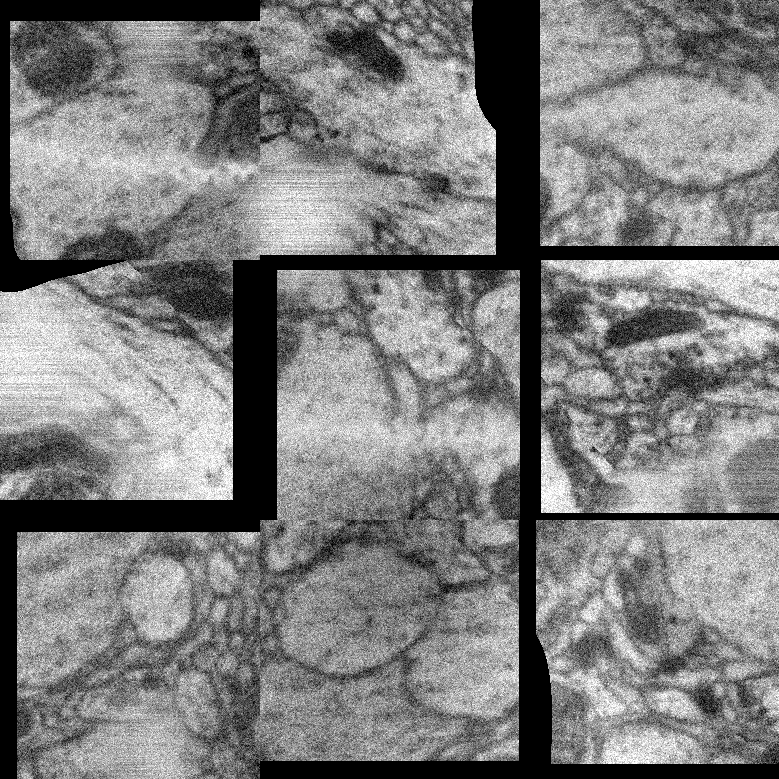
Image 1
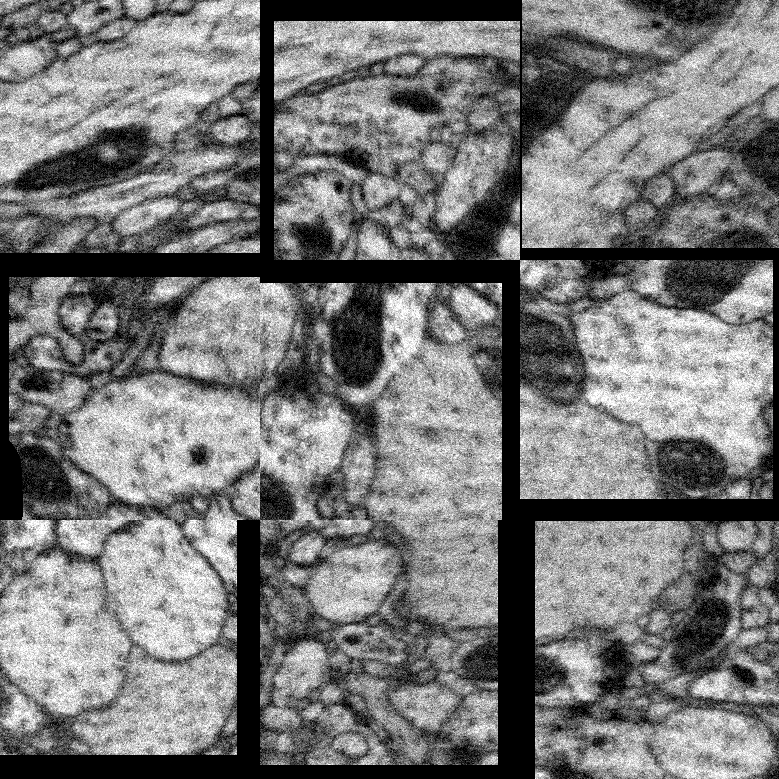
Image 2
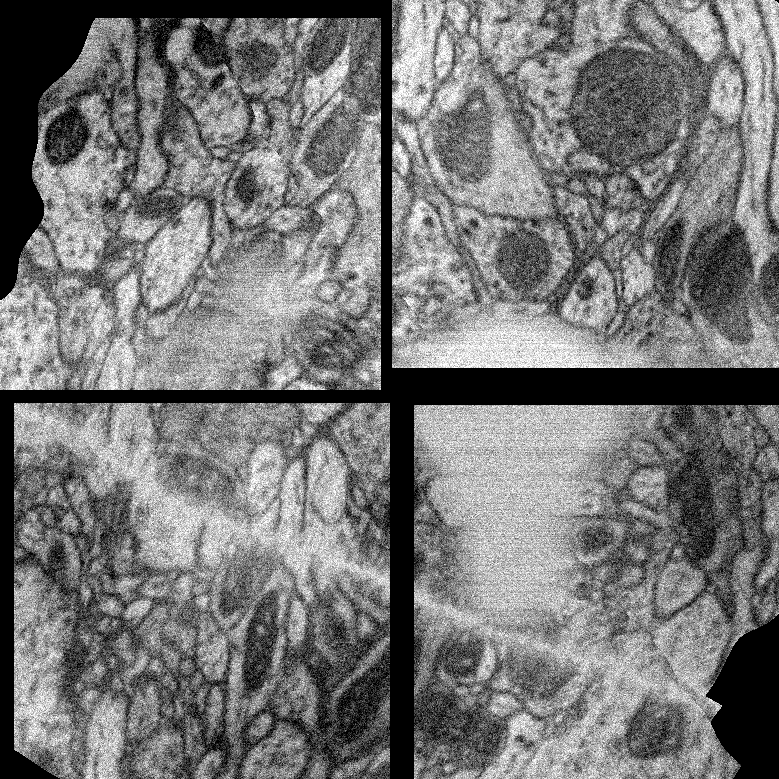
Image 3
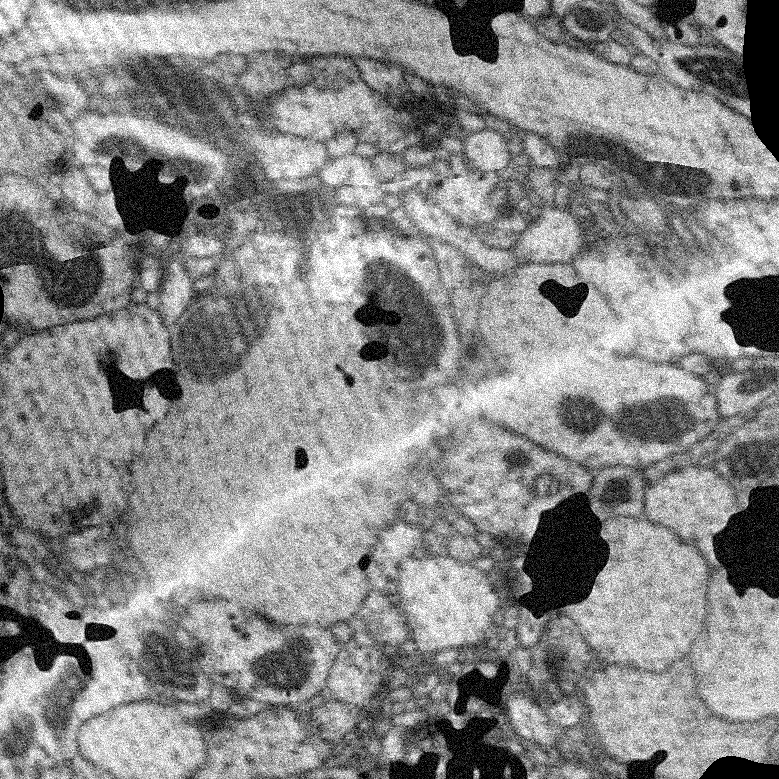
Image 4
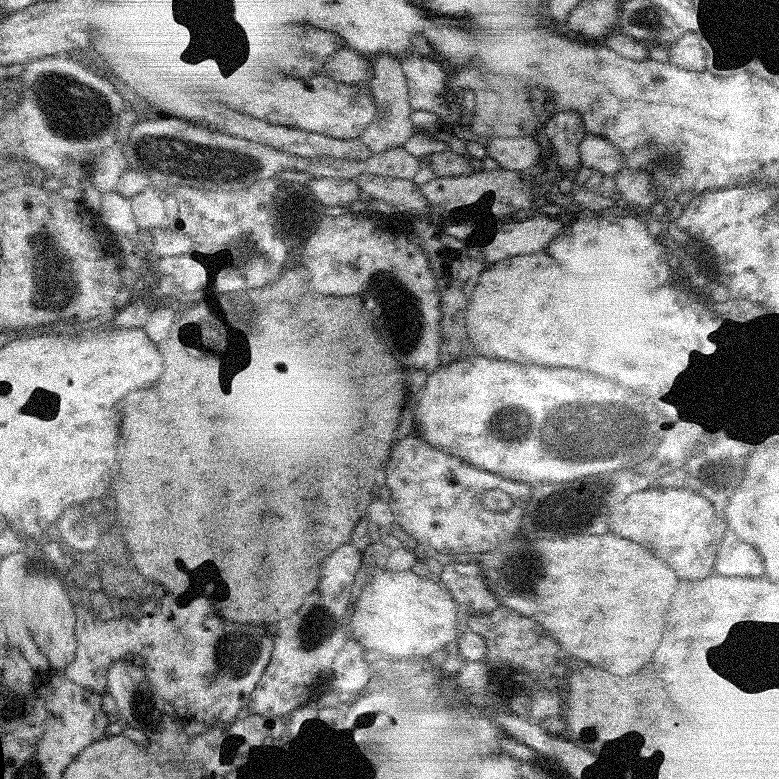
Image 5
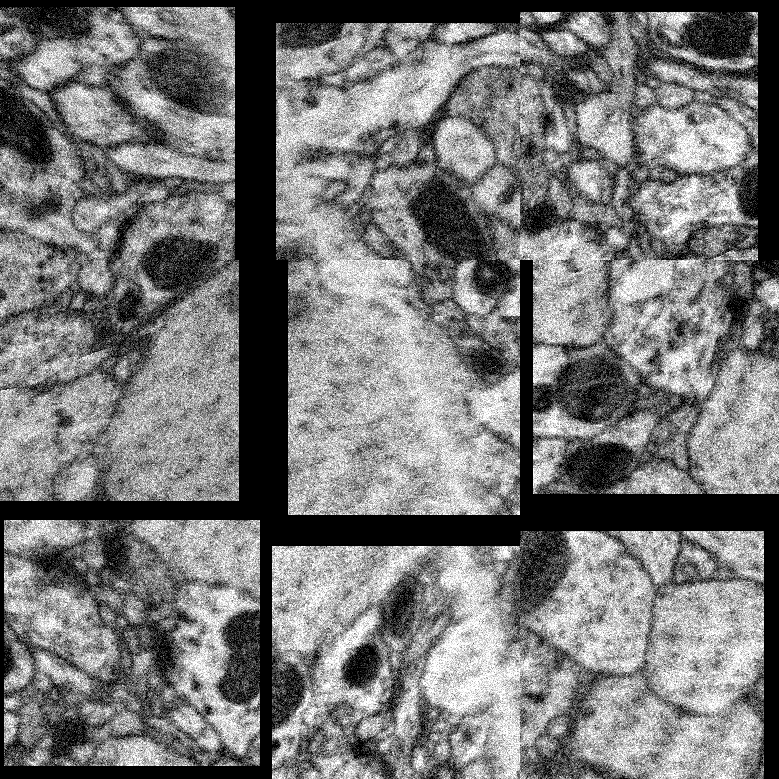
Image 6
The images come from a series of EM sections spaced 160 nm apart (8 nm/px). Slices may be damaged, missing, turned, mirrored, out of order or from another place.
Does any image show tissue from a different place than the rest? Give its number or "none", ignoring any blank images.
3

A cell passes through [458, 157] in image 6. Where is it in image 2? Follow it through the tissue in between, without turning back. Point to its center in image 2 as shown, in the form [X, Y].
[231, 131]

